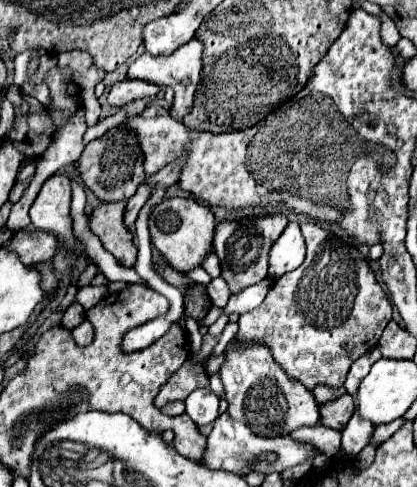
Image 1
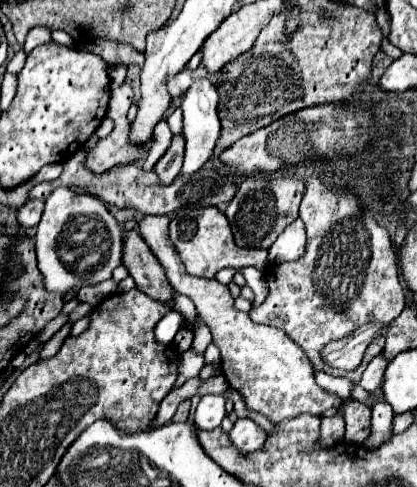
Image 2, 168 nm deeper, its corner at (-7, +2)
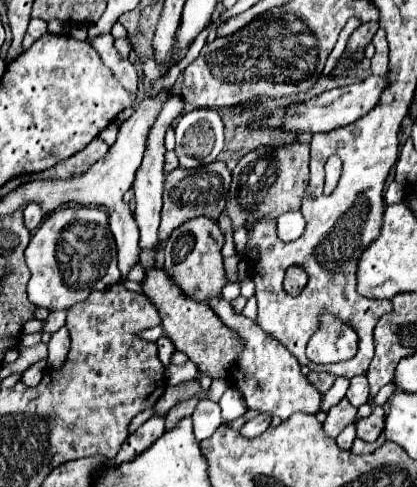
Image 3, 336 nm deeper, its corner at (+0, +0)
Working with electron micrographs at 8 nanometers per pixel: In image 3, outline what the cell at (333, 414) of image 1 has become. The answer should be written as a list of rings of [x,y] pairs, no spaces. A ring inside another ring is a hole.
[[[374,405],[374,409],[372,409],[370,417],[360,419],[360,421],[356,423],[358,437],[360,437],[360,439],[364,439],[364,441],[368,441],[368,443],[376,441],[376,439],[378,439],[378,435],[384,431],[384,419],[386,419],[384,409],[382,409],[382,407],[378,407],[378,405]]]

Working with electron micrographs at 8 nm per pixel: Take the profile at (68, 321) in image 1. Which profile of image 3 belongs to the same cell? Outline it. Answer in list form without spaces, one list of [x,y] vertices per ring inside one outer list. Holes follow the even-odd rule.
[[[38,361],[38,363],[34,363],[32,367],[28,367],[28,369],[22,373],[22,383],[28,385],[28,387],[38,385],[40,379],[42,379],[42,375],[46,373],[46,369],[48,369],[46,361]]]

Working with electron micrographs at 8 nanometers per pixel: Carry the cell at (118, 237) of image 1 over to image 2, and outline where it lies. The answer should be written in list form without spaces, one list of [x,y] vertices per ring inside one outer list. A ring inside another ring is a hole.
[[[135,229],[123,231],[123,265],[135,279],[137,287],[149,293],[149,297],[169,301],[169,305],[173,305],[171,297],[175,291],[171,289],[171,285],[167,285],[167,279],[163,277],[163,267],[159,265],[159,261],[155,261],[149,245]]]

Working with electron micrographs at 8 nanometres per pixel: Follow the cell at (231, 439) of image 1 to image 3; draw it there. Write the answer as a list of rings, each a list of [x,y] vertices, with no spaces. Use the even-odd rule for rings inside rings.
[[[260,413],[258,417],[250,419],[250,421],[240,429],[240,433],[242,433],[244,437],[256,437],[256,435],[264,433],[264,429],[268,429],[268,427],[270,427],[270,421],[272,421],[272,417],[270,417],[270,415]]]

